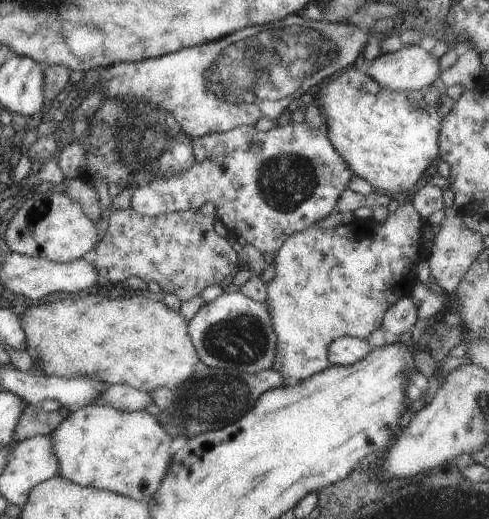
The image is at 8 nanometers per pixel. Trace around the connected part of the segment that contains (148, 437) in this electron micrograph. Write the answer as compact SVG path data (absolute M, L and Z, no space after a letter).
M96 403L70 411L48 435L58 460L58 476L83 487L94 487L148 502L171 456L168 436L155 416L146 411L120 412L112 406Z

